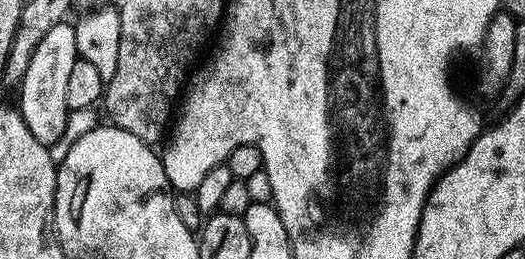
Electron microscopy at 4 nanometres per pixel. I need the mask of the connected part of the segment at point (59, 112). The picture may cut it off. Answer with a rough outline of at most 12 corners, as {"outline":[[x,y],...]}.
{"outline":[[69,21],[32,52],[16,109],[40,144],[62,142],[78,57]]}

